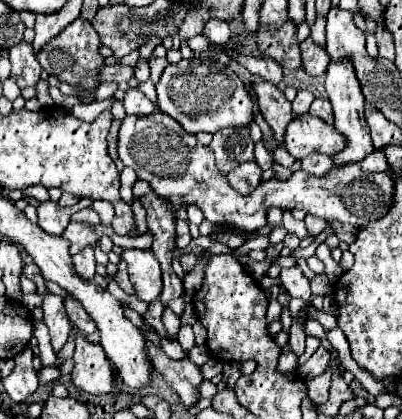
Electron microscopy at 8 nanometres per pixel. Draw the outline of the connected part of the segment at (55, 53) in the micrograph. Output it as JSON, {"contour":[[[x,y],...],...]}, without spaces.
{"contour":[[[77,18],[63,32],[59,32],[51,42],[47,42],[41,50],[41,54],[37,54],[37,58],[39,58],[39,64],[43,66],[43,70],[57,76],[61,82],[83,88],[83,94],[79,98],[83,104],[91,104],[91,102],[95,102],[95,90],[101,84],[99,70],[105,66],[105,60],[99,54],[99,48],[101,48],[101,40],[99,40],[99,34],[95,32],[95,28],[87,20]]]}

